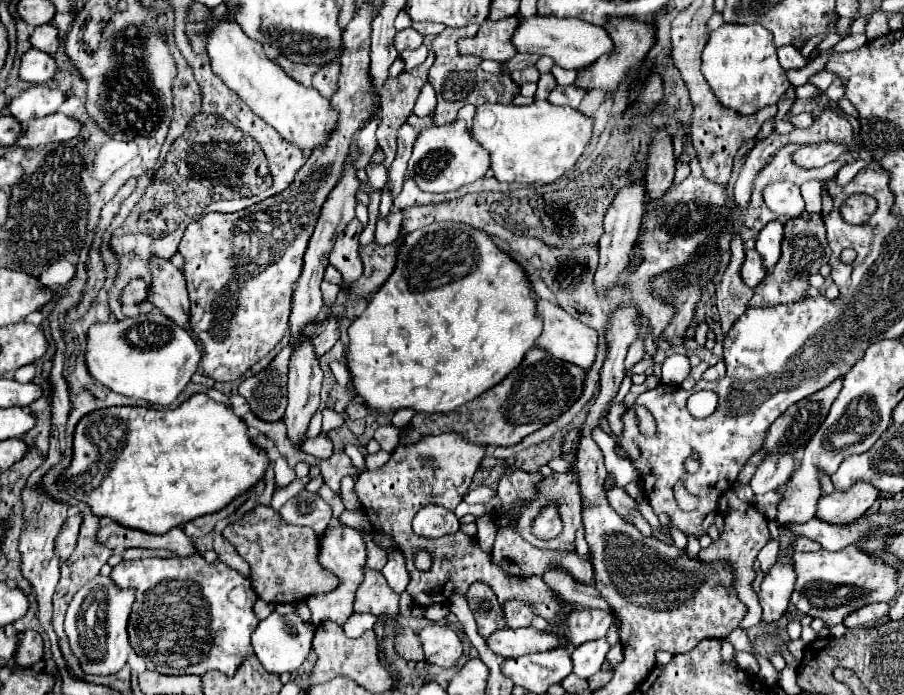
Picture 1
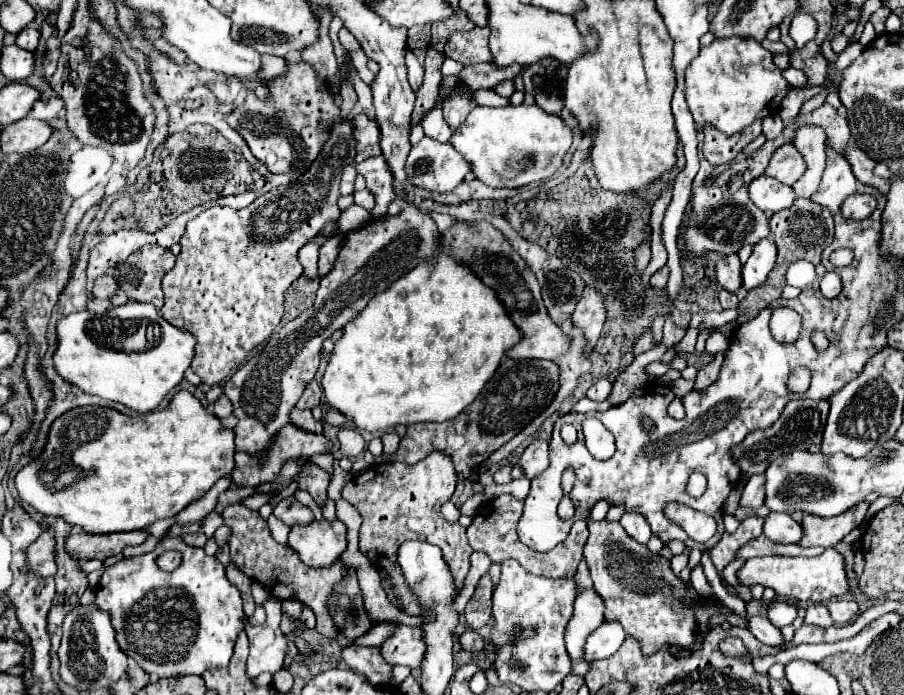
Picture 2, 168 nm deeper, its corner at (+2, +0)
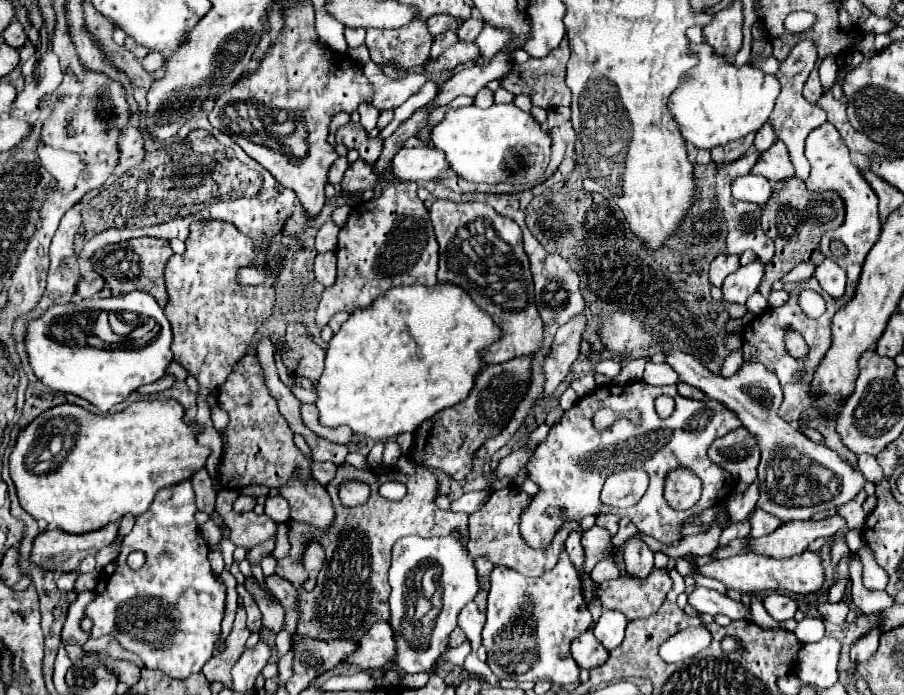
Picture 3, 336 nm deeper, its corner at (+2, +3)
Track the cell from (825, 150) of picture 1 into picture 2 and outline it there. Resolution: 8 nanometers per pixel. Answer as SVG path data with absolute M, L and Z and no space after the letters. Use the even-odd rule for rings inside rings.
M784 144L772 154L772 160L764 174L780 180L782 184L792 186L802 176L802 170L804 170L802 156L798 156L794 144Z

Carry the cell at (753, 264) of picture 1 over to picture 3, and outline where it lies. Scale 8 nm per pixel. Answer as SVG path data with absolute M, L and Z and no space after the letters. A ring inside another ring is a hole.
M728 253L718 255L718 257L710 263L710 283L712 283L714 287L722 287L724 279L726 279L730 273L734 273L738 267L740 267L738 255L728 255Z

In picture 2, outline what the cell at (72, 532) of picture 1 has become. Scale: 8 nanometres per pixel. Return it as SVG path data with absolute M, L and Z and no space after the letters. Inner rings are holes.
M44 530L30 548L26 548L26 566L40 578L54 576L56 562L54 562L54 538L50 530Z

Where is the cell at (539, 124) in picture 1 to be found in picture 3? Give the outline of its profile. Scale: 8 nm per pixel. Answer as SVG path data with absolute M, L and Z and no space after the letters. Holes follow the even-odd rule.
M514 103L492 105L488 109L476 105L452 109L446 119L432 129L432 141L436 149L446 153L452 171L474 183L534 183L548 167L552 149L550 133ZM516 149L526 151L522 165L516 157L510 157Z

